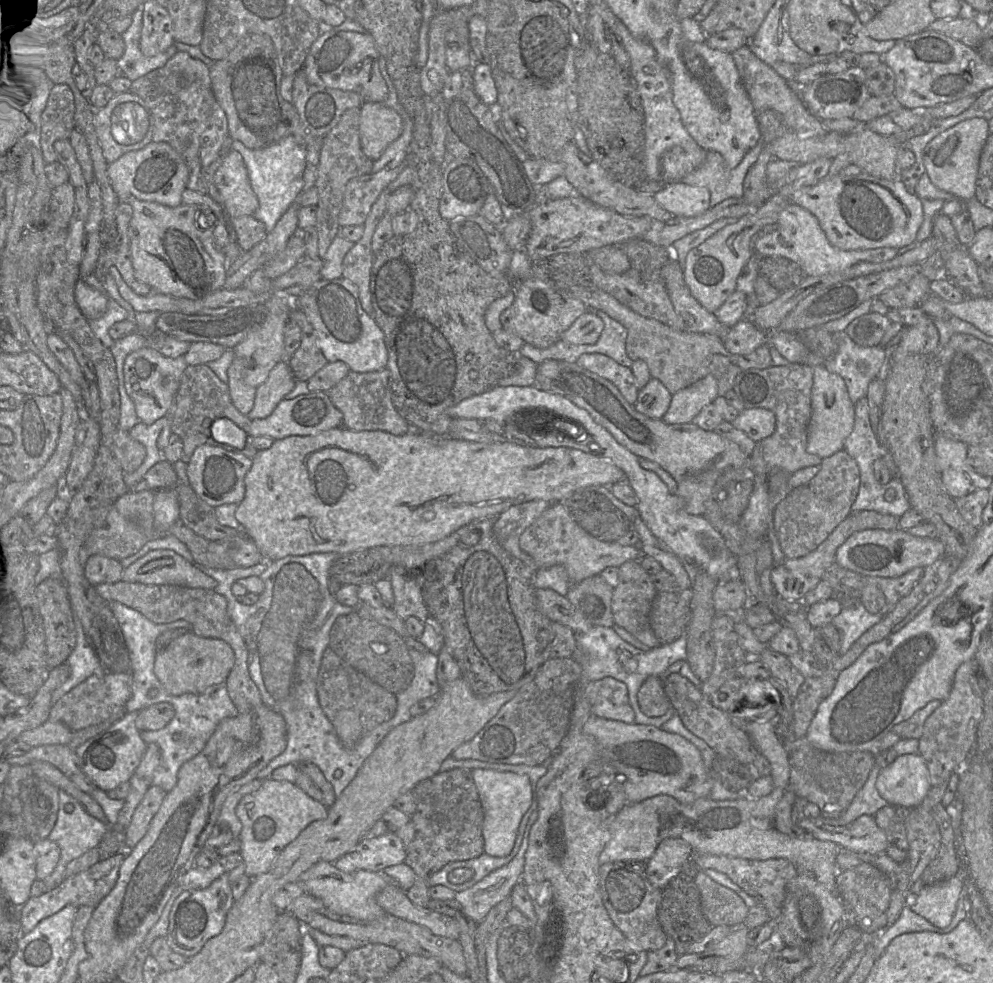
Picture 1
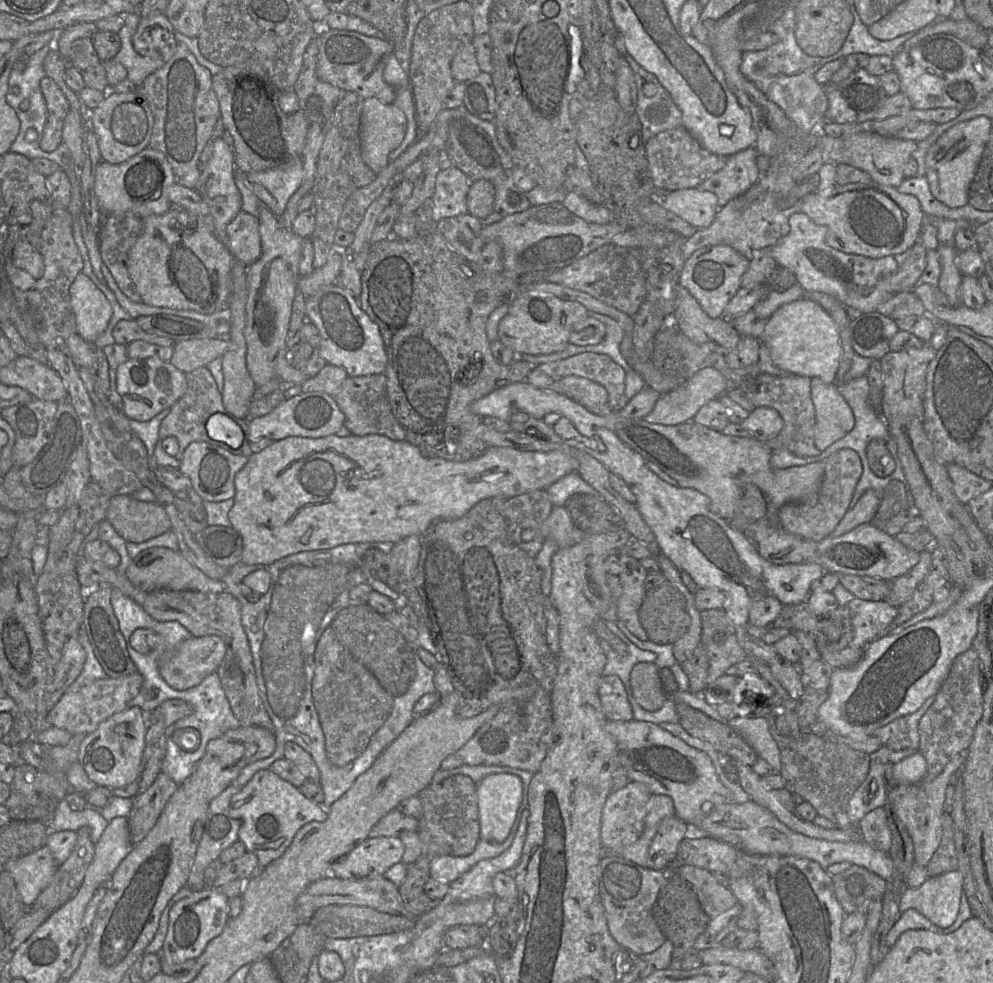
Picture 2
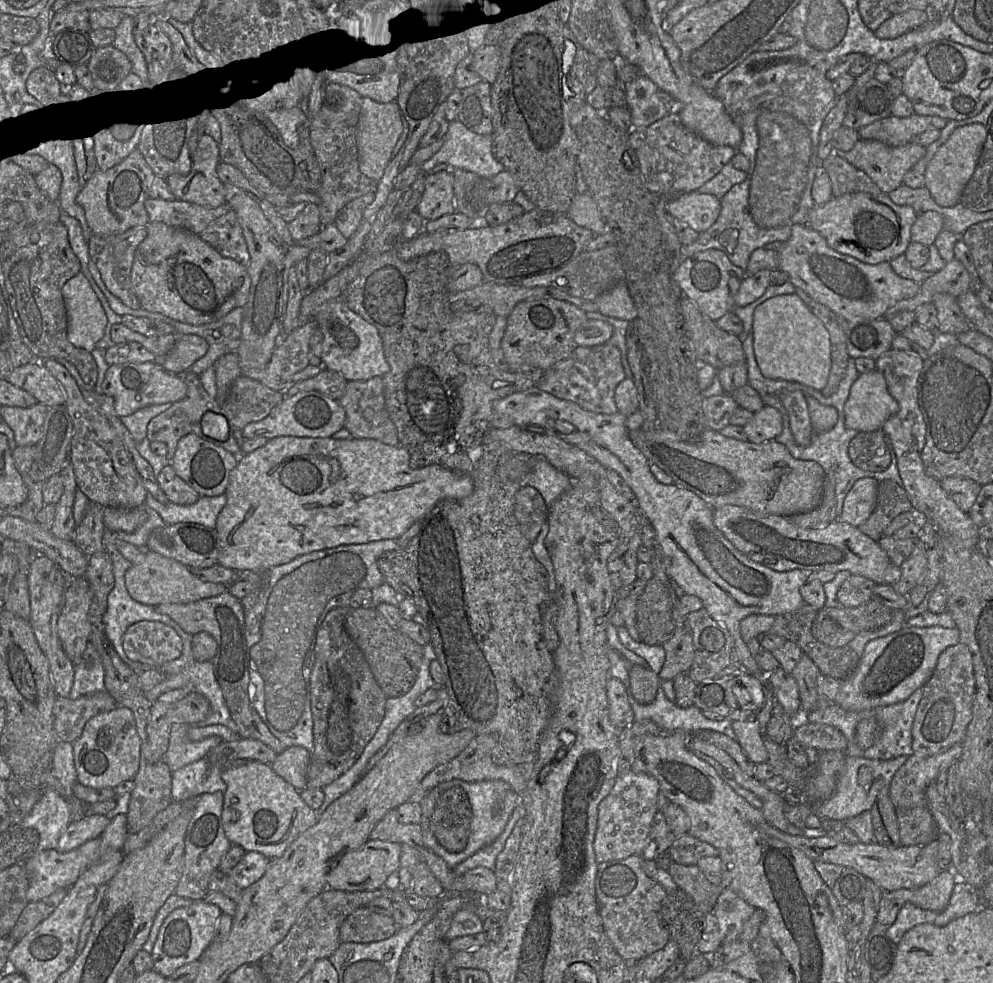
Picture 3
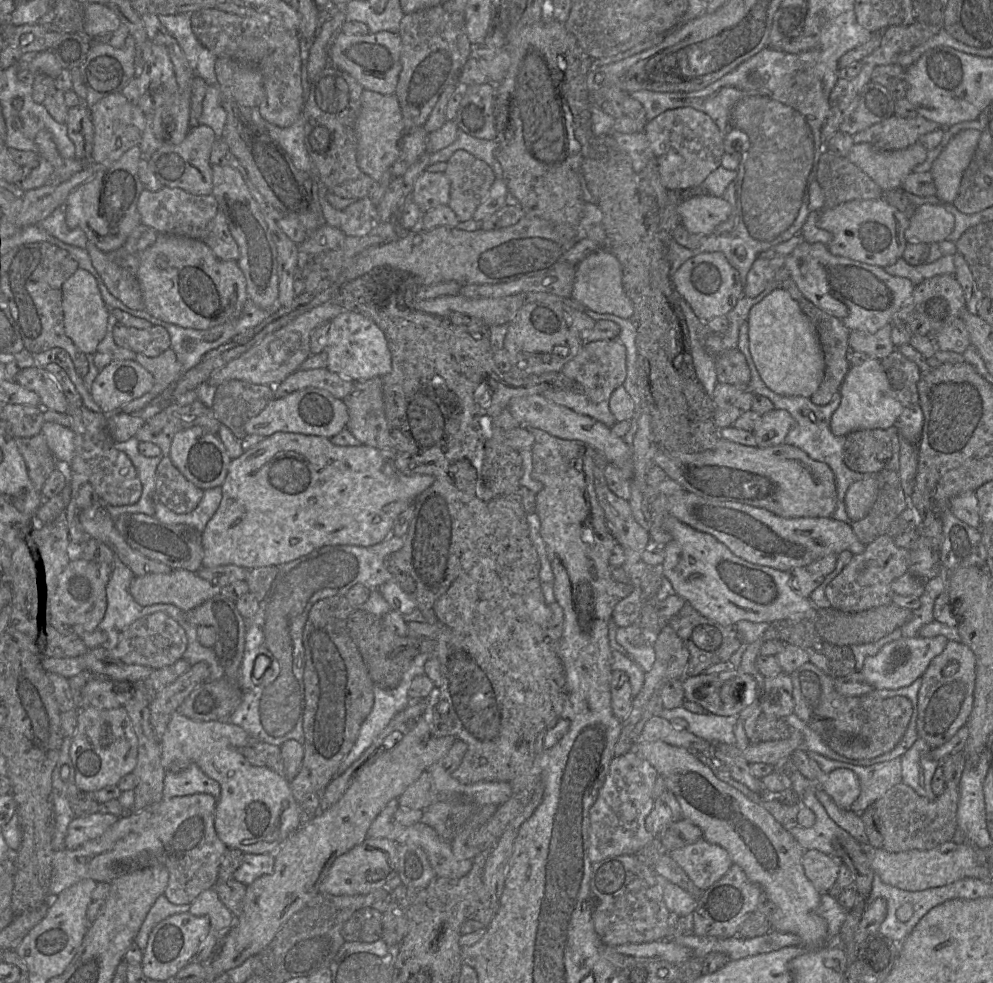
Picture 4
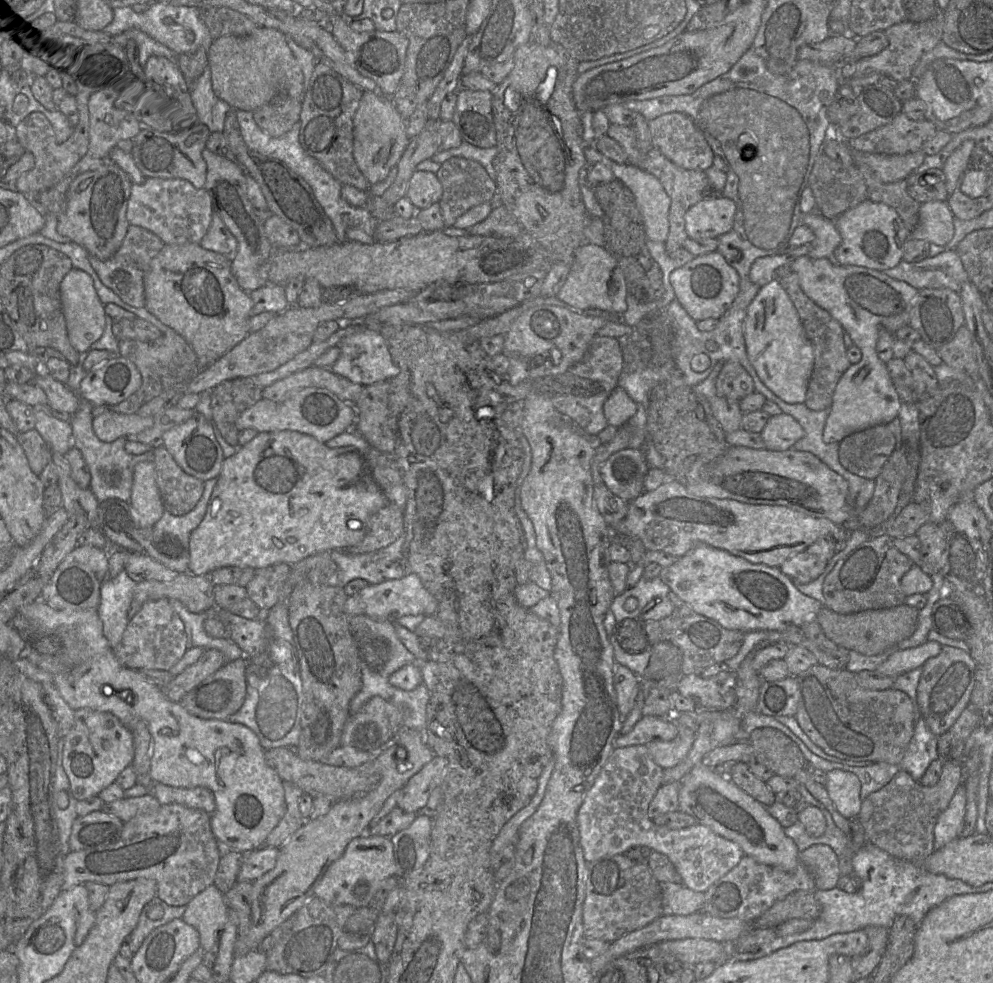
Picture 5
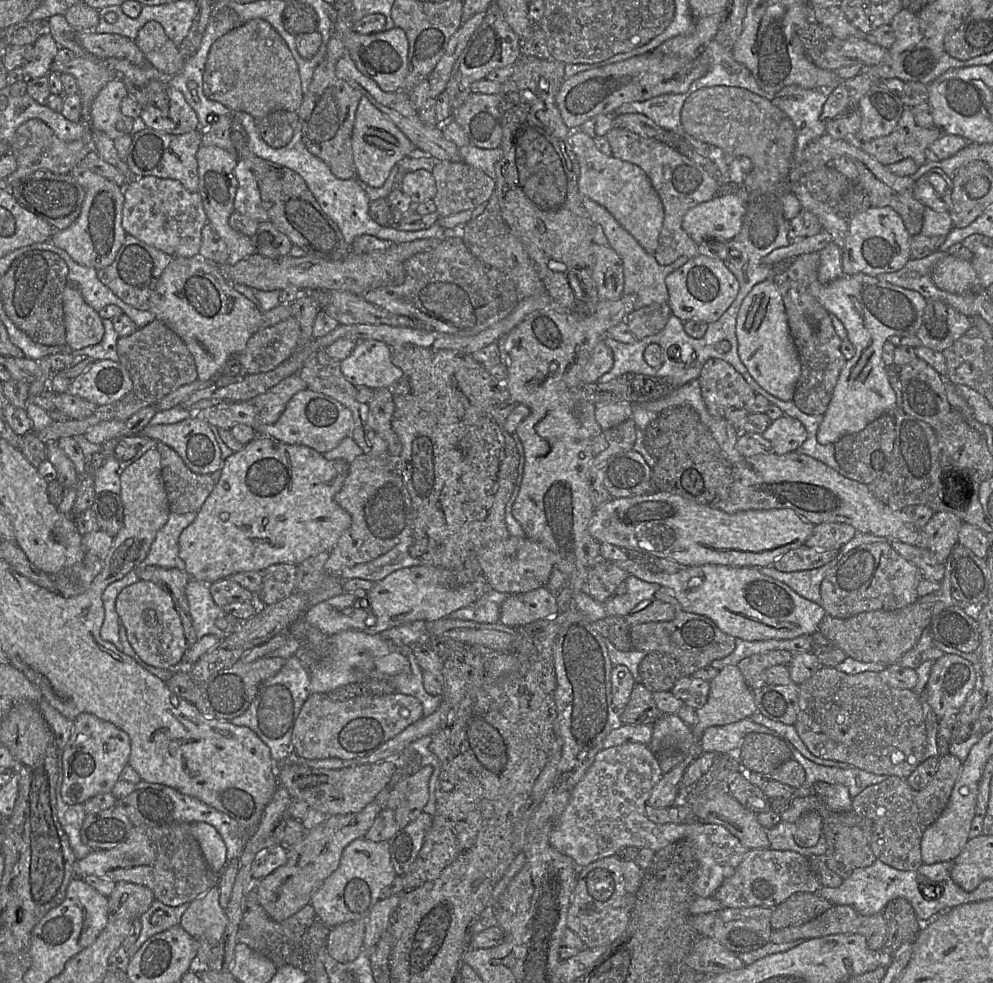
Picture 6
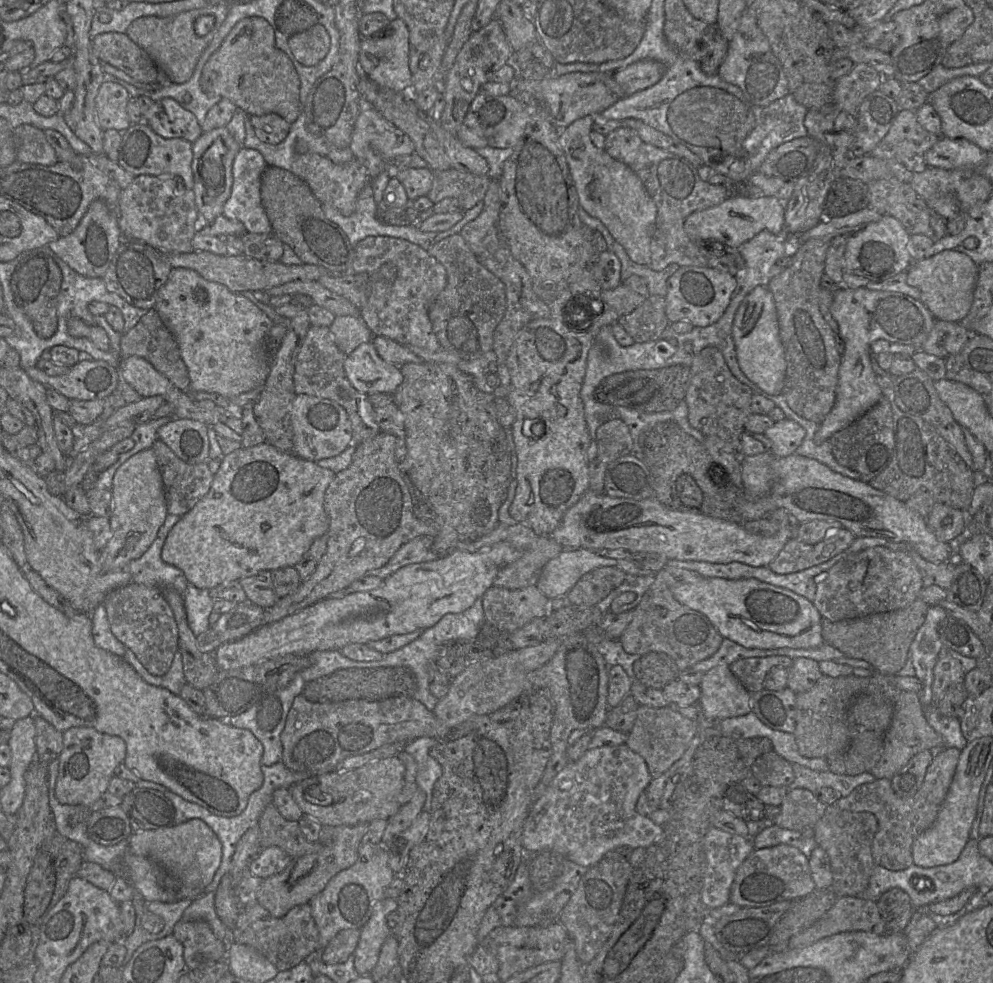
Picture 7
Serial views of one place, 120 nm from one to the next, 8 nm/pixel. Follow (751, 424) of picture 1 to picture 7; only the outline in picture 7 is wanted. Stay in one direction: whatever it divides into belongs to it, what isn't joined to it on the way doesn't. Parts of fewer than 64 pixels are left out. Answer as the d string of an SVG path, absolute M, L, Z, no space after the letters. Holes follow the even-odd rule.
M785 418L775 422L764 435L771 441L773 455L786 457L794 454L802 444L806 430L796 421Z

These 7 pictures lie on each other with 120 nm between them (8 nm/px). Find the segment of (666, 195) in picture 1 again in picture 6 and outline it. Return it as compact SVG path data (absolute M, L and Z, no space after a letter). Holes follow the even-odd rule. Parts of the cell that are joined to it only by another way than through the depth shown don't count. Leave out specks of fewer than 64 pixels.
M736 194L716 196L687 211L682 228L697 244L727 243L739 234L746 203Z

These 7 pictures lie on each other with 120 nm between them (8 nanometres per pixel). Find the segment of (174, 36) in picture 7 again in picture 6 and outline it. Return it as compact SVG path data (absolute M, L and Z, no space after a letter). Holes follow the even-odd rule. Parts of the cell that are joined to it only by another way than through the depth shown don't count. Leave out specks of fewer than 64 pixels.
M156 21L147 22L139 30L135 43L148 63L164 74L174 76L186 62L179 46L170 40L162 25Z

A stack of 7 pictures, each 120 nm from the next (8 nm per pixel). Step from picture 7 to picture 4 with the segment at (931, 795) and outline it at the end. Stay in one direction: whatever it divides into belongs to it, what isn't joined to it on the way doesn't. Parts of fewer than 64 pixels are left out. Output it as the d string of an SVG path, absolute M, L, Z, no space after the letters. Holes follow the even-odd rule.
M903 782L893 786L872 804L881 820L882 848L893 853L930 850L952 840L957 829L958 800L959 786L956 784L946 784L945 791L934 800L920 796Z

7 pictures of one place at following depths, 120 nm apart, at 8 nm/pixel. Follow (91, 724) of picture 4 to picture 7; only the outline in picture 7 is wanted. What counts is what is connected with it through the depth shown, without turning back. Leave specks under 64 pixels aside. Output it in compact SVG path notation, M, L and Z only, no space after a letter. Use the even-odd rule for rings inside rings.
M78 726L63 732L63 749L58 757L59 770L55 795L61 804L90 806L108 790L115 768L126 756L125 741L94 728Z

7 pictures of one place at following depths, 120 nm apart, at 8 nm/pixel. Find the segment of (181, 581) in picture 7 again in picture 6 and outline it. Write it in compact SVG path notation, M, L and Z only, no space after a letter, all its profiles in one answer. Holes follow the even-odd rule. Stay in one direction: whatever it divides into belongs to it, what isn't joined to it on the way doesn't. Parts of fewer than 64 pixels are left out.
M170 513L168 521L157 532L147 557L140 565L176 568L184 572L185 564L179 557L179 536L195 520L197 513Z

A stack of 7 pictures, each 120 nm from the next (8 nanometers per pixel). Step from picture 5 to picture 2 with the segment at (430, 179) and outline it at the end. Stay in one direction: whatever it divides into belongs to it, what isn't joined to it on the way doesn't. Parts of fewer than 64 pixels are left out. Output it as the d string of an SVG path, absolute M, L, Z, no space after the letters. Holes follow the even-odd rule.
M453 165L441 169L431 197L434 222L468 213L467 194L471 183L466 174Z

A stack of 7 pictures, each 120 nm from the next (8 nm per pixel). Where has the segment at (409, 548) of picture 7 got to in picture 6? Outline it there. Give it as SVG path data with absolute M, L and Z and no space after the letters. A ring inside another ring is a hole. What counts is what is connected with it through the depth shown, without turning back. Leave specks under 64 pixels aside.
M412 537L407 538L387 553L370 562L344 568L338 577L343 582L351 579L363 579L378 583L397 570L424 566L425 564L422 561L409 554L409 548L412 544Z

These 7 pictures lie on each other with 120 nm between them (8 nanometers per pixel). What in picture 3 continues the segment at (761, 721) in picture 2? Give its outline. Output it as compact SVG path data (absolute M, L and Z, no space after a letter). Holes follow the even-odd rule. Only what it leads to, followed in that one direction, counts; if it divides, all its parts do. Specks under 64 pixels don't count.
M734 720L731 725L735 739L751 761L755 764L768 762L769 755L760 735L759 722Z

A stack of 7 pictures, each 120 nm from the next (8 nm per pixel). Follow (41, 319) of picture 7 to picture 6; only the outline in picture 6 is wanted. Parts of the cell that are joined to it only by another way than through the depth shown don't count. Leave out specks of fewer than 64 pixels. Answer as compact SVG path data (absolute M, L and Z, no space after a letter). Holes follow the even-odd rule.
M31 250L14 259L1 280L1 301L7 316L33 342L45 346L67 345L63 291L68 266L56 253Z

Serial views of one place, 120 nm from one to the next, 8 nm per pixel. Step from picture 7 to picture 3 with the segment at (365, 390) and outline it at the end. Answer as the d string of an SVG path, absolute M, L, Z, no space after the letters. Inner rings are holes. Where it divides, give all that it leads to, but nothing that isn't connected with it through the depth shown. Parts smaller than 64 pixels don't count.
M343 298L322 305L312 319L324 335L321 354L324 369L341 373L348 382L383 377L390 370L378 329L351 310Z

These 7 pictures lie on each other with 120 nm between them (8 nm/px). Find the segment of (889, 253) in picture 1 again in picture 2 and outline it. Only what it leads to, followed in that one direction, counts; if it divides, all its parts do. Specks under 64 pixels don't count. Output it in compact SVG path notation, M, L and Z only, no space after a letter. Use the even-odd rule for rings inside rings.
M802 211L789 217L790 231L769 247L778 265L791 269L797 282L808 292L822 292L840 301L848 310L858 313L876 311L877 307L893 294L879 287L880 279L899 268L894 256L870 258L844 253L826 242L826 228L814 223Z

